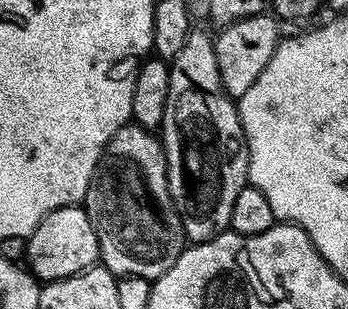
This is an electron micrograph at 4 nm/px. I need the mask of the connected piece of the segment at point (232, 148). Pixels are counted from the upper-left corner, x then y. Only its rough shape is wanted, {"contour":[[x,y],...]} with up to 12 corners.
{"contour":[[211,34],[171,59],[158,135],[189,244],[249,186]]}

